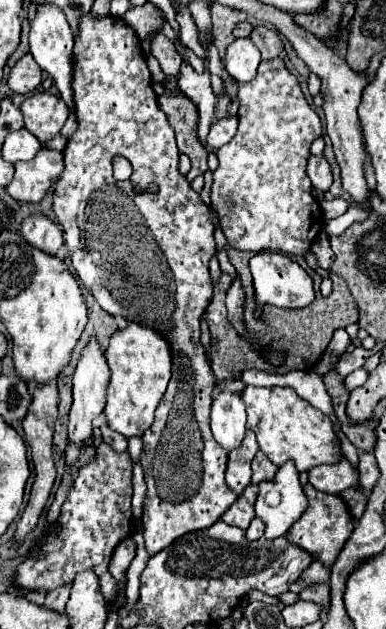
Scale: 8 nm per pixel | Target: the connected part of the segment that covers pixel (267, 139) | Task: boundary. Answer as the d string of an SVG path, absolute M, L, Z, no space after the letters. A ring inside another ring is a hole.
M282 57L262 61L258 75L238 85L238 133L234 139L216 151L218 169L212 173L212 207L220 217L220 227L228 239L228 245L242 251L282 251L292 255L304 255L318 231L322 229L322 211L312 197L312 181L306 175L306 159L314 139L322 135L320 117L306 103L296 77L284 67Z

